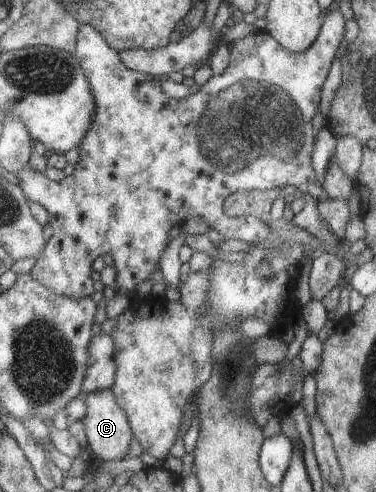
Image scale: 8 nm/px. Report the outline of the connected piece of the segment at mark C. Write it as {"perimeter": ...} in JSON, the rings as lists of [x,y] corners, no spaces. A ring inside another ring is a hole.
{"perimeter":[[[110,389],[88,392],[79,397],[85,406],[85,414],[81,421],[85,426],[86,441],[88,442],[87,452],[90,456],[98,457],[103,461],[129,458],[127,452],[133,434],[124,410],[116,404]]]}

